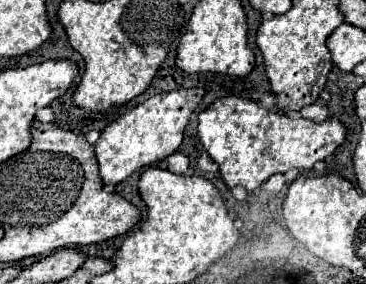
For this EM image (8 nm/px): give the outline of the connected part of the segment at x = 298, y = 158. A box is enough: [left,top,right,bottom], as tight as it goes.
[197,95,347,193]

